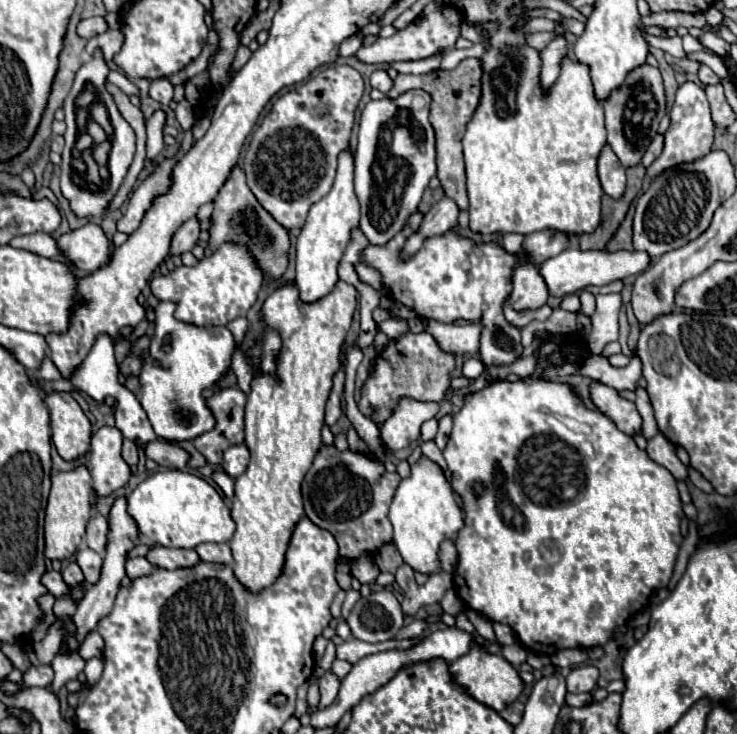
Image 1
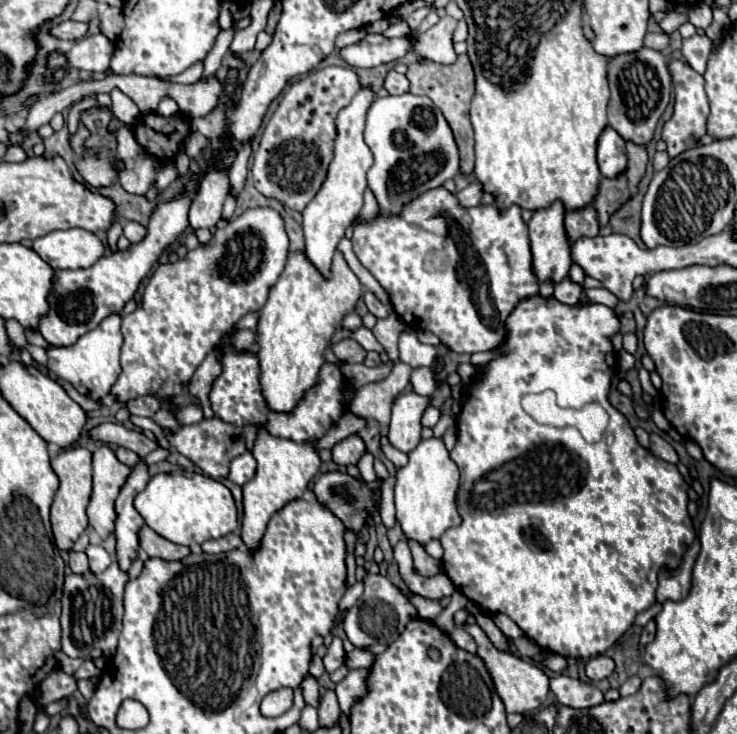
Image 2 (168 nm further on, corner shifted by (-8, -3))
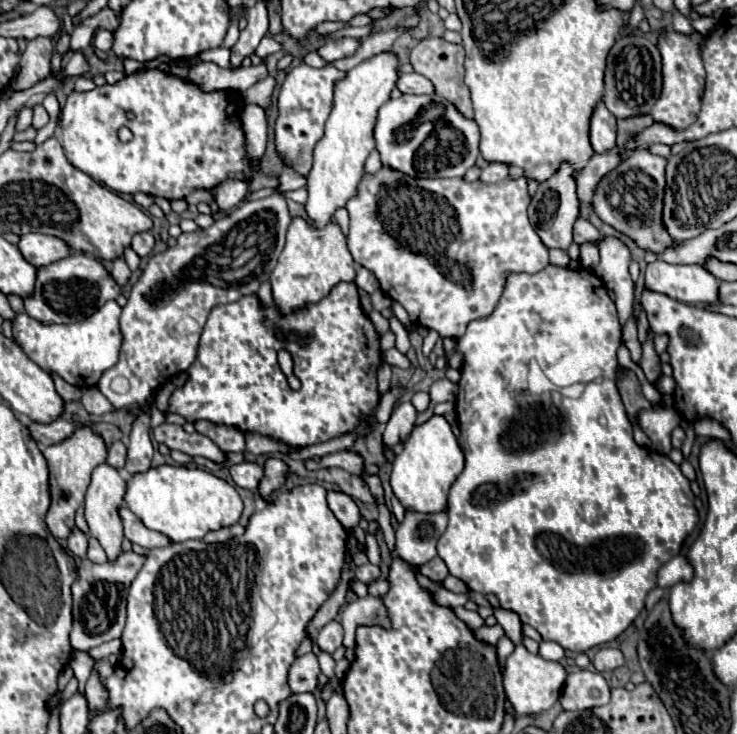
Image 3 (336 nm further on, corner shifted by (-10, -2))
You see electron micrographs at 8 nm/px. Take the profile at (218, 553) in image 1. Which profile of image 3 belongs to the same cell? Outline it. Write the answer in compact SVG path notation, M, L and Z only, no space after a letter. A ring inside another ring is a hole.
M223 527L223 529L219 529L219 531L207 533L203 541L205 541L205 543L223 543L223 541L227 541L227 539L231 539L231 533L229 533L229 527Z

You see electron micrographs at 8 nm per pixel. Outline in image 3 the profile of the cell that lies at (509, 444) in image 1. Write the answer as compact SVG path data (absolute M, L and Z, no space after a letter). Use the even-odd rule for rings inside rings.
M547 265L543 271L535 275L511 273L507 277L507 285L499 299L499 305L495 307L493 313L495 315L489 319L469 323L467 333L457 341L457 349L465 355L465 363L461 367L457 403L455 403L459 429L461 429L459 445L465 453L465 469L451 485L449 507L447 507L449 525L437 543L437 551L439 551L439 557L445 561L449 573L461 579L471 591L477 591L483 595L495 595L503 609L517 613L521 623L527 623L533 629L537 629L543 641L555 641L567 651L583 653L591 647L609 643L615 637L619 637L643 611L647 593L657 587L657 569L681 551L683 541L697 525L697 509L693 505L693 491L689 487L689 481L681 473L679 465L675 465L667 455L661 455L661 453L651 455L645 447L639 447L633 441L631 421L629 417L625 419L627 413L625 413L625 407L621 403L621 397L615 385L615 373L619 369L619 363L615 357L621 345L621 323L617 317L615 303L609 299L605 285L599 277L595 277L593 273L585 269L573 271L573 269L561 269L555 265ZM533 303L547 303L547 307L543 305L541 309L533 309ZM531 359L535 359L541 365L543 373L557 387L569 387L575 383L585 385L583 397L579 397L579 401L565 399L557 391L543 395L543 397L529 395L527 371L529 371Z

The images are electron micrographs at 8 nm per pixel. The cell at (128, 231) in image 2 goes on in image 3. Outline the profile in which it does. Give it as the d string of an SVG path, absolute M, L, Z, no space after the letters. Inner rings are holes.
M143 231L143 233L135 235L135 239L131 241L131 247L139 253L139 257L149 255L151 249L153 249L153 245L155 245L155 241L153 241L153 235L149 231Z

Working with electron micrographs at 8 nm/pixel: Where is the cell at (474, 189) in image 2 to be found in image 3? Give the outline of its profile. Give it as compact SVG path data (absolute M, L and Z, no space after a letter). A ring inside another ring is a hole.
M489 163L485 165L485 169L481 171L479 175L479 181L481 183L487 183L487 185L493 185L493 183L499 183L507 177L507 171L509 167L505 163Z

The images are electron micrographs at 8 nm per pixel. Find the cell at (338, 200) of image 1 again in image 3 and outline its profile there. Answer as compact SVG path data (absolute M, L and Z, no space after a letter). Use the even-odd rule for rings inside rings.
M381 53L359 63L351 69L345 79L335 85L335 105L325 123L325 135L315 145L313 169L307 177L309 199L305 203L307 217L317 229L323 229L333 221L337 209L347 205L347 199L355 197L355 191L365 175L365 161L375 149L373 127L377 109L389 99L391 89L397 81L397 57L391 53Z

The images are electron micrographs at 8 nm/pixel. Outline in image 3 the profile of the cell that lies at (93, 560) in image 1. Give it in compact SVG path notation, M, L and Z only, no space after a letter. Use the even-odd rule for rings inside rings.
M89 537L89 549L87 549L87 557L93 561L93 563L105 563L107 561L107 555L103 551L103 547L99 545L99 541L95 537Z

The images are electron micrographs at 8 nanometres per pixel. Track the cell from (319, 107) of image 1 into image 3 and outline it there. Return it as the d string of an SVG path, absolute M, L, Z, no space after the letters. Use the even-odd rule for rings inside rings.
M301 63L287 73L287 79L281 87L279 101L277 101L279 117L275 121L275 149L283 165L299 171L299 175L303 177L307 177L311 171L313 149L315 149L315 143L323 137L323 127L333 107L335 83L343 79L343 75L345 73L335 67L315 69Z

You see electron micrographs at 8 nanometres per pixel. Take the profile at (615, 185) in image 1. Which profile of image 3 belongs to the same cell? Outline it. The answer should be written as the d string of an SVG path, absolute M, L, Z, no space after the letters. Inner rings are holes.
M599 103L591 117L591 145L595 153L611 151L611 147L617 145L617 121L607 111L603 103Z

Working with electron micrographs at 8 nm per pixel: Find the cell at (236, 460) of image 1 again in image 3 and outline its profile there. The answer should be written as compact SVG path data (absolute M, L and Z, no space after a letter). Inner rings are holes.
M243 461L243 463L237 463L237 465L231 465L229 467L229 473L231 473L231 479L243 487L243 489L249 489L249 491L255 491L261 477L263 477L263 467L253 463L253 461Z

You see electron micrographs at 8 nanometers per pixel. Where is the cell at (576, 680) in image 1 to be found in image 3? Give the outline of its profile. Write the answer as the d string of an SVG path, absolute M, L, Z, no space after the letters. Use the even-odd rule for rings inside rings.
M605 647L605 649L599 649L595 653L595 659L593 659L593 665L599 673L603 671L613 671L617 667L623 665L623 655L619 649L611 649L611 647Z

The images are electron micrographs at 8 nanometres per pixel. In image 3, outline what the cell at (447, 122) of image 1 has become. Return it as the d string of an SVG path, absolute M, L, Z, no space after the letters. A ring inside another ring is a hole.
M423 39L413 51L411 51L411 65L415 69L415 73L427 77L433 87L435 87L435 95L447 99L449 103L455 105L455 109L473 119L473 107L471 107L471 99L469 99L469 89L463 81L465 77L465 67L463 67L463 61L465 61L465 51L461 45L453 45L453 43L447 43L445 39Z

